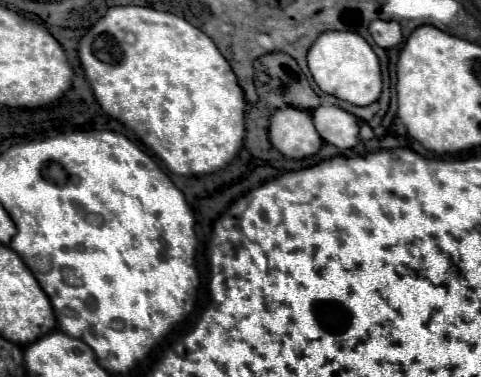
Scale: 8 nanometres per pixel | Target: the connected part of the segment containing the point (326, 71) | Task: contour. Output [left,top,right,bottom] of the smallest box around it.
[308,31,382,105]

